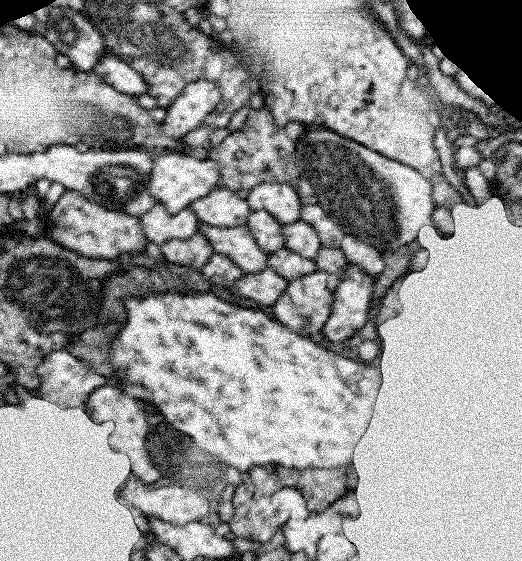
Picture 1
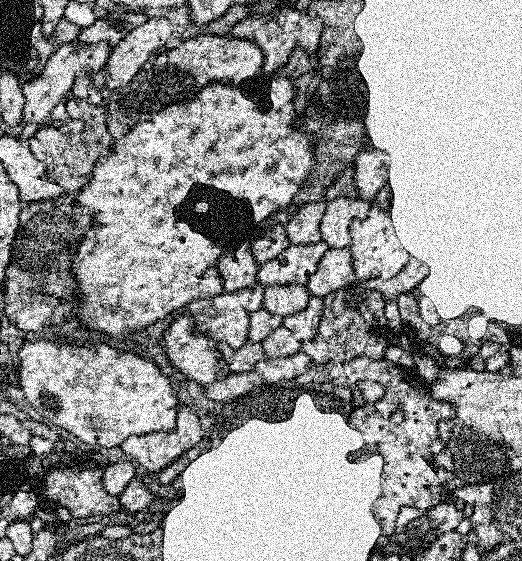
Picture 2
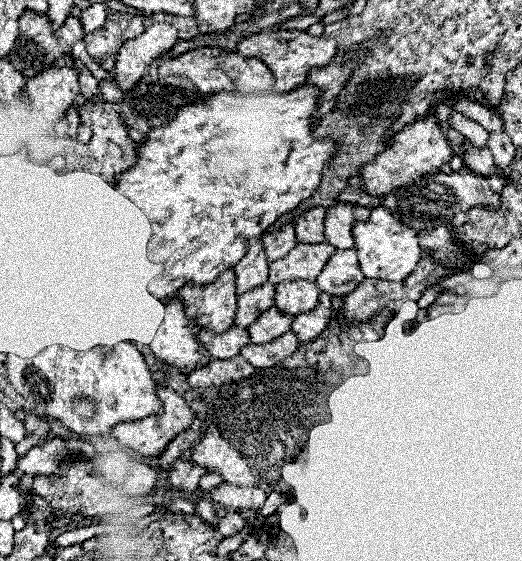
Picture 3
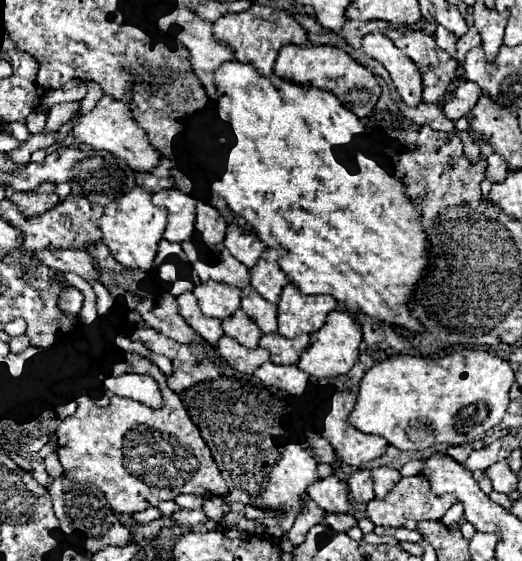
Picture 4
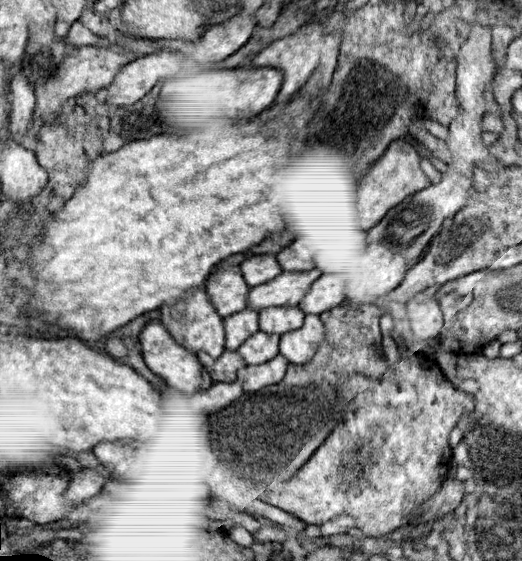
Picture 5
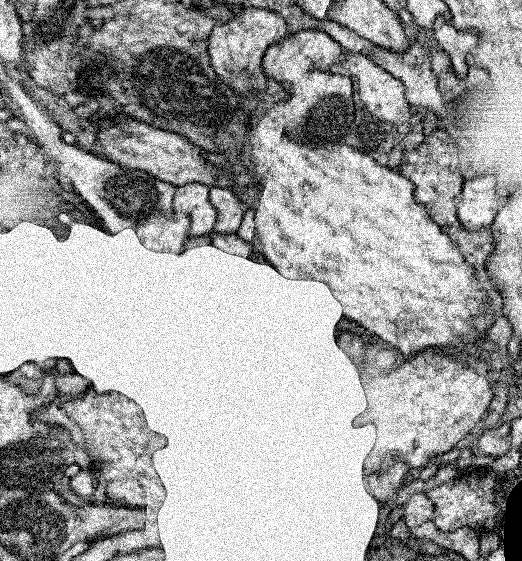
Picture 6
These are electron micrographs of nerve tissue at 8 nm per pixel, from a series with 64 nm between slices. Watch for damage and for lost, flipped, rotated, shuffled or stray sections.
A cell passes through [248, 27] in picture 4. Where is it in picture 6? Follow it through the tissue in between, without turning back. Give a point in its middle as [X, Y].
[237, 48]

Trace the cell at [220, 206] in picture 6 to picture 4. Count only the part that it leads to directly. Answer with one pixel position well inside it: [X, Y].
[209, 226]

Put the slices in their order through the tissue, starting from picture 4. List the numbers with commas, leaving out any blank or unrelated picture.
4, 3, 2, 5, 1, 6

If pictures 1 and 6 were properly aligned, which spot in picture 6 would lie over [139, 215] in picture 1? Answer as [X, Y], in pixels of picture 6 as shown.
[172, 188]

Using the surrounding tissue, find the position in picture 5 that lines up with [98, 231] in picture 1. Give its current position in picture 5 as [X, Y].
[377, 192]

